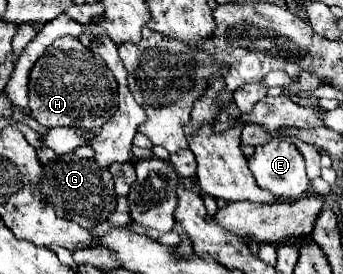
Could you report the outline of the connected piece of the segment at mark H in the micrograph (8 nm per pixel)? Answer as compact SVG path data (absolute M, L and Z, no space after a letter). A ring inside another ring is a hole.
M63 36L43 52L31 70L29 106L31 116L45 128L75 126L99 130L117 112L117 80L103 58L97 58L75 36Z

